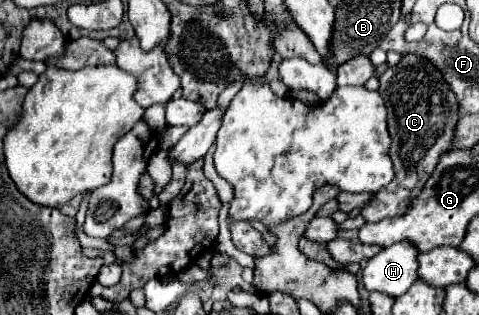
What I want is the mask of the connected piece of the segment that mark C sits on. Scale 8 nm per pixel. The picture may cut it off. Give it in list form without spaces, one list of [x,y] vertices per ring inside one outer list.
[[[406,55],[402,61],[386,69],[380,77],[380,89],[386,107],[388,107],[388,131],[392,137],[390,159],[394,163],[394,181],[382,187],[372,201],[362,207],[360,215],[366,223],[376,223],[386,217],[404,215],[414,197],[422,191],[422,185],[432,175],[440,157],[448,151],[450,141],[454,139],[454,125],[458,121],[458,101],[450,93],[446,81],[434,65],[422,61],[418,55]]]

